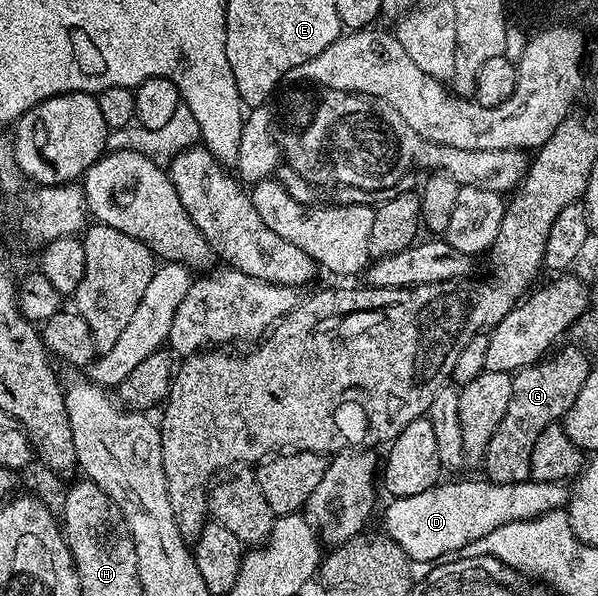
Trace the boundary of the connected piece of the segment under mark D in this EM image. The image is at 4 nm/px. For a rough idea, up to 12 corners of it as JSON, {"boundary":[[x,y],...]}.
{"boundary":[[439,481],[394,498],[385,537],[415,563],[570,501],[566,482]]}

